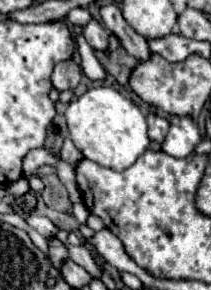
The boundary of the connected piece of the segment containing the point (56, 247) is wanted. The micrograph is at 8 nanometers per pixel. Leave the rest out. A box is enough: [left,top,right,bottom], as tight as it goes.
[48,238,68,264]

